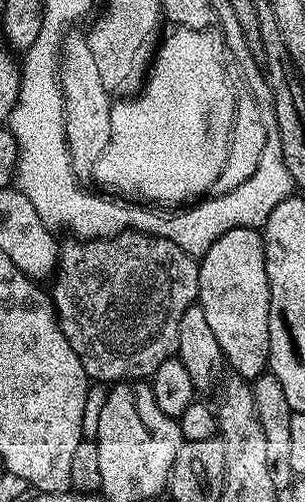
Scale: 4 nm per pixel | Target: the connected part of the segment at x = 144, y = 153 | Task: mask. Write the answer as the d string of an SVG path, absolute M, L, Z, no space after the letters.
M179 19L175 24L160 34L160 45L156 50L153 63L144 68L143 75L136 83L136 88L131 97L109 96L109 122L107 141L103 144L101 157L96 164L87 171L87 175L81 180L82 186L88 189L98 189L112 197L122 197L127 201L134 201L144 205L162 205L171 209L176 205L191 205L202 200L212 190L214 182L221 175L222 166L225 165L226 153L230 145L231 127L234 125L237 91L231 88L231 79L227 76L227 67L223 64L223 51L225 55L225 40L222 30L215 27L197 29L194 26L183 25Z

